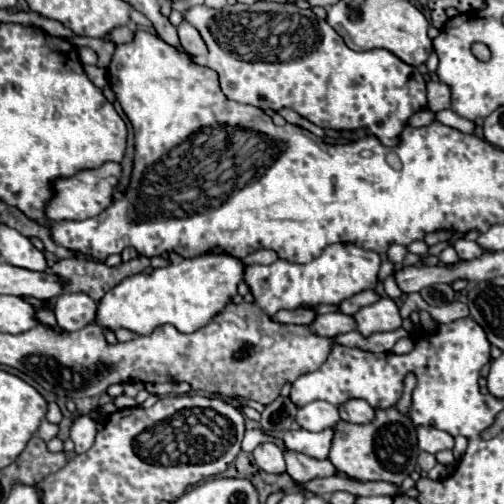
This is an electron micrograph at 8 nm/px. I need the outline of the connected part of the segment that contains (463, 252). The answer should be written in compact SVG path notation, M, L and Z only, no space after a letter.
M456 240L454 248L456 248L456 252L458 252L458 256L462 260L472 260L472 258L478 258L480 254L486 252L476 242L472 242L472 240Z

